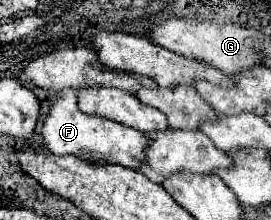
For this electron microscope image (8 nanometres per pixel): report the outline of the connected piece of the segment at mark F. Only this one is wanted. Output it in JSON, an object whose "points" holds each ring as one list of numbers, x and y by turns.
{"points":[[62,90,58,94,58,100,52,104,50,114,44,122,42,134,44,134,48,150,54,156,72,154,72,156,82,156,82,160,88,160,94,164,120,164,134,170,142,170,142,166,146,164,146,150,152,142,152,138,142,134,140,130,128,128,124,124,100,118,100,116,84,114,78,108,74,90]]}

